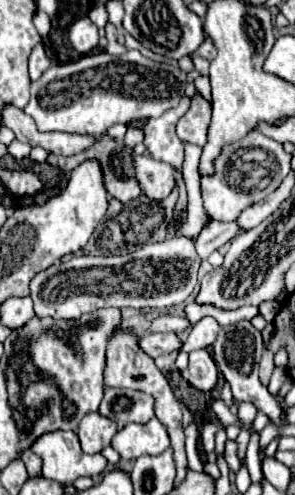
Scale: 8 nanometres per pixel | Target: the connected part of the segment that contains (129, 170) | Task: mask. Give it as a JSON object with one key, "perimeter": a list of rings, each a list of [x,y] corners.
{"perimeter":[[[101,136],[101,138],[97,138],[93,148],[89,148],[81,154],[75,154],[69,158],[49,154],[47,162],[51,166],[57,166],[63,172],[71,172],[83,160],[93,160],[93,158],[99,160],[99,164],[103,168],[103,186],[107,188],[107,192],[113,198],[117,198],[121,204],[129,204],[131,200],[141,196],[141,188],[135,178],[131,154],[133,154],[133,150],[125,148],[121,142],[115,142],[109,136]]]}

